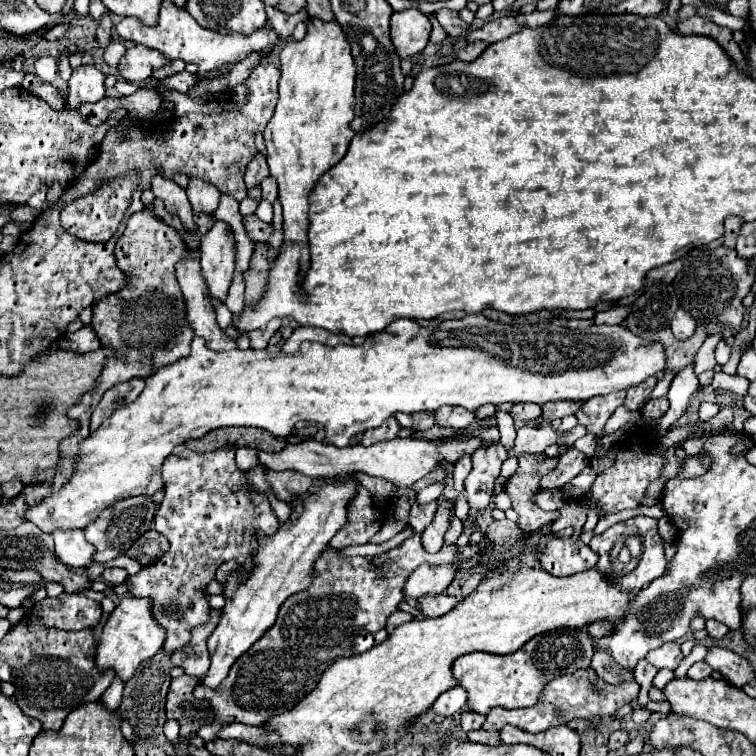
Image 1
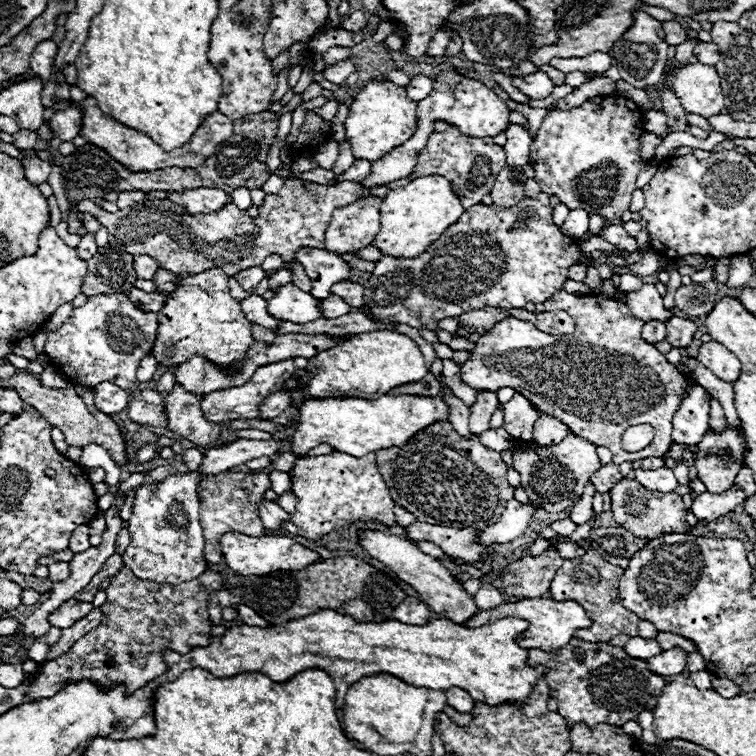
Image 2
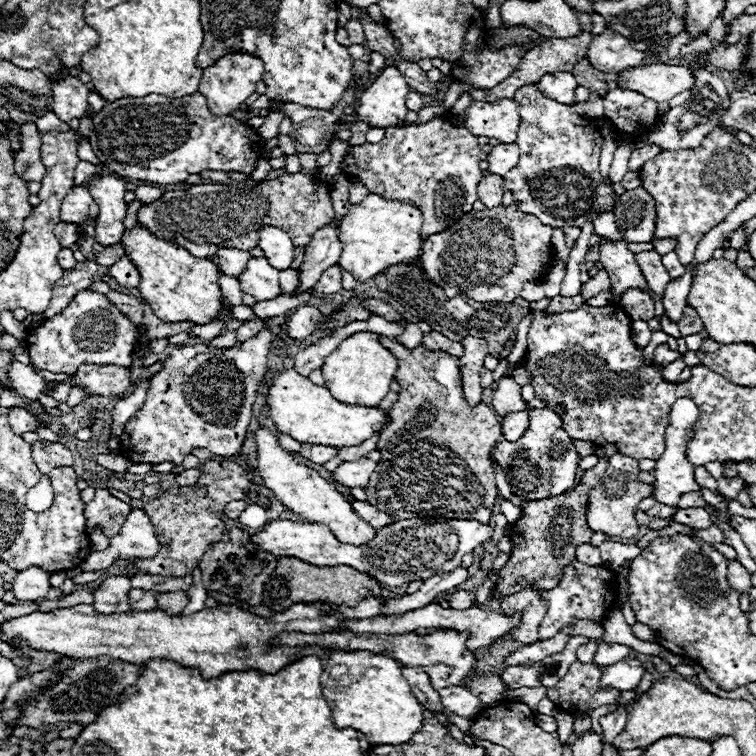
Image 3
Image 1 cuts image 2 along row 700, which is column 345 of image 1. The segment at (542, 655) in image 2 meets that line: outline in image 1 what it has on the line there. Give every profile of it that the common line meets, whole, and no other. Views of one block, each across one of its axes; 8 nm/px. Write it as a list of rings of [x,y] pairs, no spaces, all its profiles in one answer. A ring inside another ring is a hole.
[[[418,534],[408,538],[402,546],[374,558],[346,558],[328,546],[316,560],[316,580],[310,588],[290,596],[280,606],[276,624],[248,652],[244,652],[236,664],[232,664],[224,684],[216,690],[204,688],[202,684],[194,688],[194,696],[210,700],[212,710],[218,714],[218,720],[210,726],[202,726],[198,734],[204,740],[212,740],[216,738],[216,732],[230,722],[260,726],[270,716],[290,710],[316,688],[328,664],[338,656],[354,654],[352,642],[364,626],[368,626],[370,632],[378,632],[386,626],[388,616],[398,608],[404,596],[402,588],[410,572],[422,562],[462,564],[478,552],[478,544],[458,546],[444,542],[440,552],[428,554],[420,544]]]

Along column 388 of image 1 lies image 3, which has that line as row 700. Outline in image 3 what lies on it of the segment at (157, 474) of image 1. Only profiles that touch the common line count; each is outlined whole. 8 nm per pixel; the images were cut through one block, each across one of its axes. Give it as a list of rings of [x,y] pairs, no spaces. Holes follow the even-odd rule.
[[[332,652],[324,662],[322,672],[322,694],[332,708],[332,720],[338,728],[354,728],[362,732],[370,744],[404,744],[422,726],[422,704],[410,692],[400,666],[394,658],[370,652]]]

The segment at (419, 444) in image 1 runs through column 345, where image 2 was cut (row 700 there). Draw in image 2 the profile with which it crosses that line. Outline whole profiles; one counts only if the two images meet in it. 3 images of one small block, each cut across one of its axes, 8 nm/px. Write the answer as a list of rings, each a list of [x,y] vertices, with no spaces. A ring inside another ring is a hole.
[[[460,688],[448,690],[446,698],[448,698],[448,706],[452,706],[458,712],[472,712],[472,708],[474,708],[474,700]]]

